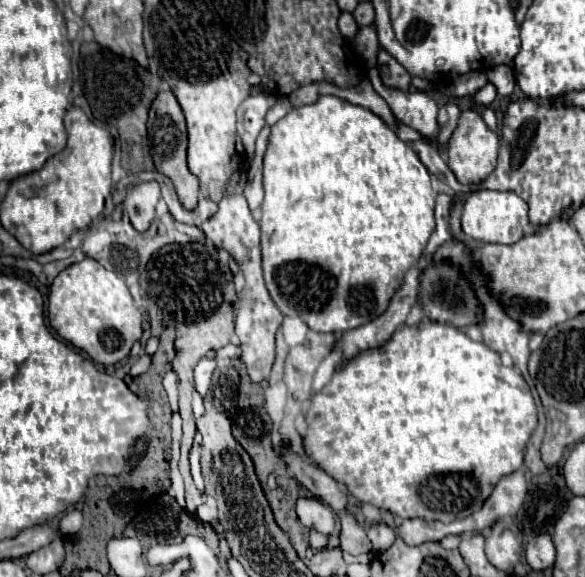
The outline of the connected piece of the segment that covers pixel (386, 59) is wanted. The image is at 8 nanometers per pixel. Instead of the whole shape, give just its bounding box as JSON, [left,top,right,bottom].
[378,50,410,88]

